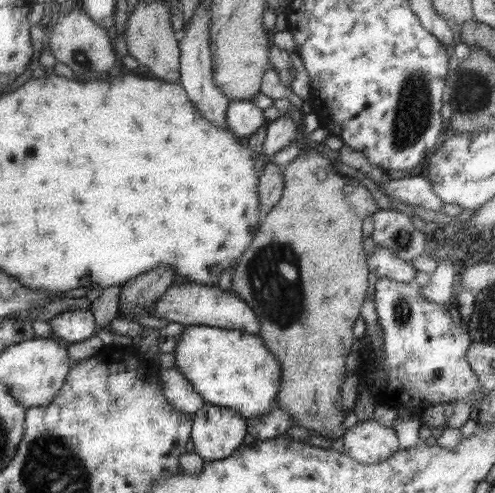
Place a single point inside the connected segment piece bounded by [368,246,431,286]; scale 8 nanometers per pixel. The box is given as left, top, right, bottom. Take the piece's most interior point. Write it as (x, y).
(384, 264)

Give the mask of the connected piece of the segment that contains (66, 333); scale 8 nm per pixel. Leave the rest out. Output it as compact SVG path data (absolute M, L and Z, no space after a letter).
M76 309L55 315L49 324L54 336L62 342L78 343L97 334L92 310Z

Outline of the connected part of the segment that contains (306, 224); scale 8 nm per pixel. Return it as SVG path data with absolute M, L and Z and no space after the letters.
M317 147L302 151L284 168L283 194L278 204L262 218L259 233L232 275L232 292L255 310L263 324L258 335L286 366L274 407L290 414L298 431L305 429L321 435L336 442L339 448L344 436L342 419L346 416L341 405L345 382L342 374L346 370L346 354L350 354L350 344L354 340L352 326L360 316L370 284L362 223L380 209L372 193L360 183L360 177L355 179L342 174L332 164L332 158L324 158Z

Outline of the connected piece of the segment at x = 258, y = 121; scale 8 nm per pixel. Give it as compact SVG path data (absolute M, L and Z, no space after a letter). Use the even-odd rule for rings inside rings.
M231 100L227 110L227 123L236 136L247 140L268 121L264 119L263 110L256 107L251 100Z

